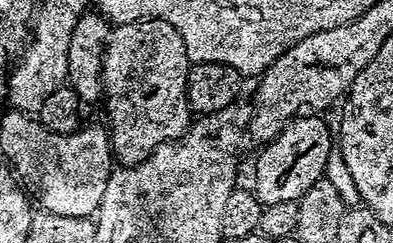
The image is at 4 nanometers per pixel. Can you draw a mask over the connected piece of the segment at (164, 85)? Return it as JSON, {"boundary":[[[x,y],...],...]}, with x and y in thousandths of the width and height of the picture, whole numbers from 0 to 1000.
{"boundary":[[[338,82],[323,99],[303,99],[282,128],[280,160],[270,173],[270,214],[260,226],[254,342],[260,342],[260,379],[270,391],[270,477],[280,490],[280,510],[275,506],[275,556],[280,564],[285,642],[303,679],[328,683],[366,667],[410,593],[427,593],[438,576],[453,576],[473,547],[473,531],[489,506],[483,424],[473,399],[473,325],[483,300],[483,272],[483,226],[473,218],[468,156],[427,91],[417,91],[415,82]]]}

